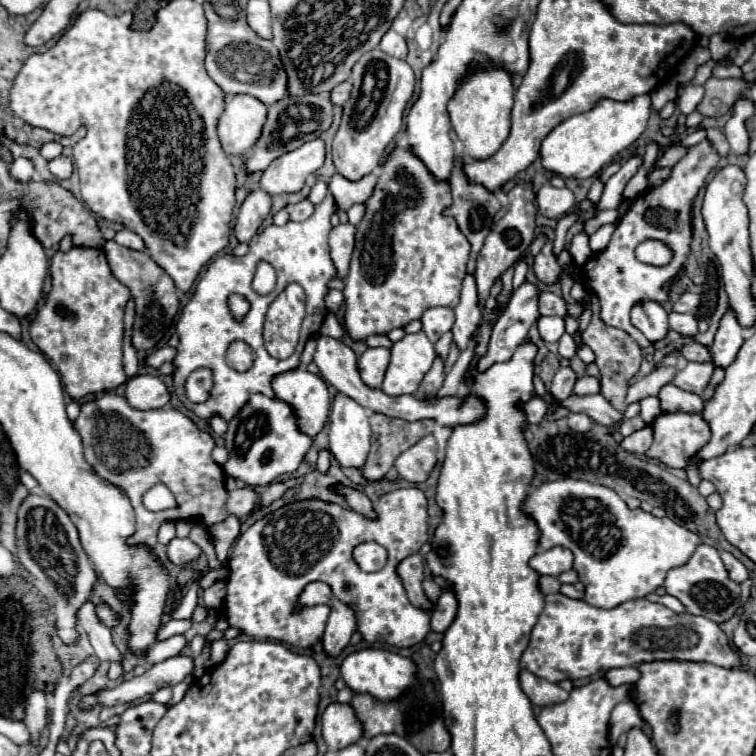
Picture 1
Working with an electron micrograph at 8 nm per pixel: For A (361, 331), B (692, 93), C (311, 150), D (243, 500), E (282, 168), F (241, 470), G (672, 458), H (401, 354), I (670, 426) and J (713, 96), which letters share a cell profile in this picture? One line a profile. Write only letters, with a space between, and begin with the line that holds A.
A
B
C E
D
F
G I
H
J

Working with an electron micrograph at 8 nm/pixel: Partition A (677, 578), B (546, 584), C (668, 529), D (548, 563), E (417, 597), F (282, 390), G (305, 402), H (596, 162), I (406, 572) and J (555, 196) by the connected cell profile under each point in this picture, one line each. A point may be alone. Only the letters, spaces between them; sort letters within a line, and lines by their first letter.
A
B
C
D
E I
F G
H
J

